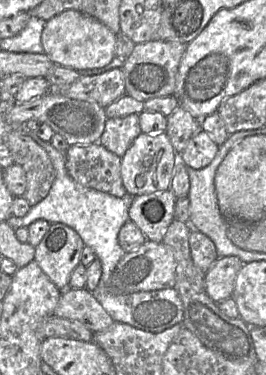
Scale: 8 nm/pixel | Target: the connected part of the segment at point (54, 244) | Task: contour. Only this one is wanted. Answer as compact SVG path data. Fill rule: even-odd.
M52 223L35 247L34 260L62 291L69 288L71 274L81 261L84 246L74 229L63 223Z

